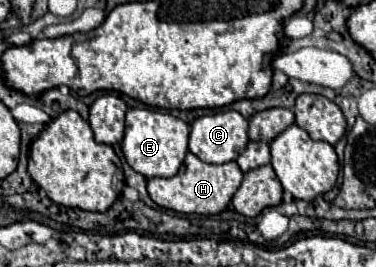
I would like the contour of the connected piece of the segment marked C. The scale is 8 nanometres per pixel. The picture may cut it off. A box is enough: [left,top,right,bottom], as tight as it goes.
[190,111,248,163]

